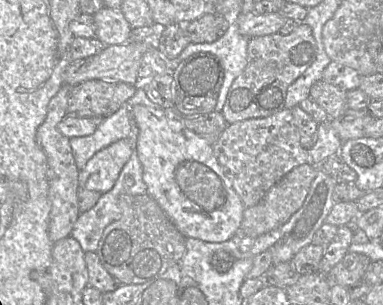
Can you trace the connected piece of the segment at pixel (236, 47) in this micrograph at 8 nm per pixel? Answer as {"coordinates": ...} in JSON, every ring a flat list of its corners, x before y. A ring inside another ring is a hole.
{"coordinates":[[236,16,229,17,232,17,231,24,221,38,212,43,189,43,176,58,169,60,168,72,172,73,184,59,200,52,210,53,219,58,224,71,224,79,215,106,217,112,222,111,233,81,247,65,249,38,239,32]]}

